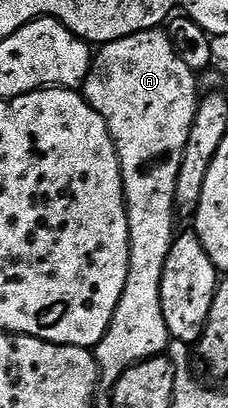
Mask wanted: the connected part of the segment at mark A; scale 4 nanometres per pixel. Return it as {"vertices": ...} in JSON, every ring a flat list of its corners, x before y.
{"vertices":[[165,29,145,30,105,43,93,55,84,97,106,121,118,150,130,229,128,280,112,324,96,348,103,387,113,388,130,366,165,355,172,345,161,311,161,277,174,244,176,180,200,101,200,78,176,56]]}

